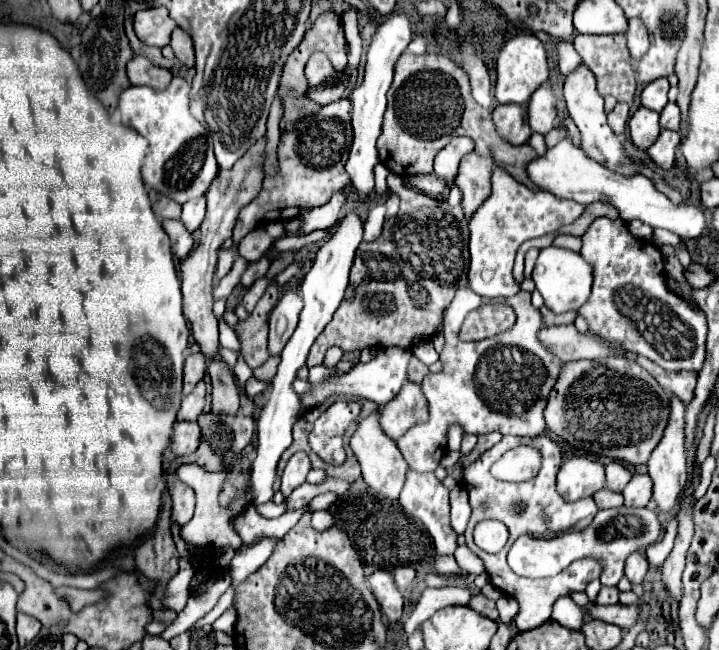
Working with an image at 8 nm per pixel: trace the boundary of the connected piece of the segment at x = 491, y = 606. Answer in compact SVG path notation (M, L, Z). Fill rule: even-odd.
M476 594L476 596L470 600L468 606L470 606L472 610L476 610L478 614L482 614L482 616L488 616L488 618L492 618L492 620L498 620L496 602L490 600L490 598L486 598L484 594Z

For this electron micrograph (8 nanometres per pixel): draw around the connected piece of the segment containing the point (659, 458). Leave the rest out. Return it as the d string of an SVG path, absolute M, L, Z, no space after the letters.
M672 398L672 414L668 420L668 426L664 430L664 436L660 444L654 448L650 460L648 460L648 476L654 482L654 500L660 514L670 514L678 498L682 494L682 488L688 484L688 466L686 466L686 452L684 452L684 404L678 398Z

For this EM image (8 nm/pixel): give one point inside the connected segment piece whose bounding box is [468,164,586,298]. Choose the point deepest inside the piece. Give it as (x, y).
(512, 214)

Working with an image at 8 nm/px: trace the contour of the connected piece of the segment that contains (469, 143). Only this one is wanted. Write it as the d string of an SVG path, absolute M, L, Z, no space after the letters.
M454 138L446 148L440 150L440 154L434 160L434 174L446 182L450 188L454 184L454 178L458 174L458 164L460 160L474 150L474 140L472 138Z

